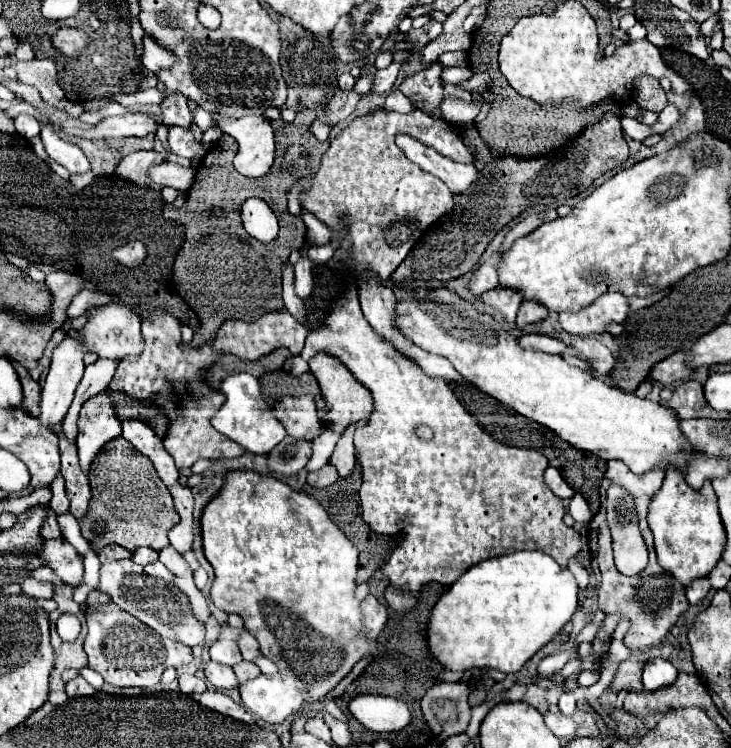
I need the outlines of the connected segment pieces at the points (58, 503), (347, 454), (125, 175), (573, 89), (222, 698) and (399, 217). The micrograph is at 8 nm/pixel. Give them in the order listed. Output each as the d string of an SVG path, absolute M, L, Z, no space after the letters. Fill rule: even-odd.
M61 473L55 475L55 479L53 479L53 483L51 483L51 491L53 491L53 497L51 497L51 501L49 501L49 507L51 507L57 515L67 513L67 511L69 511L69 499L67 499L67 495L65 495L65 485L63 485L63 475L61 475Z
M367 420L350 425L343 433L343 437L337 441L337 447L333 455L329 457L329 465L333 465L339 473L339 477L349 477L355 469L355 447L353 447L353 433L356 429L367 424Z
M137 151L137 153L123 157L123 161L119 163L115 173L121 179L127 179L127 181L141 187L141 173L145 173L151 165L157 165L157 163L163 163L163 161L165 159L157 151Z
M569 1L559 5L553 15L523 17L501 41L499 67L519 95L531 97L537 103L575 99L581 109L605 99L619 103L629 101L631 83L639 75L651 75L657 79L667 77L675 93L685 93L691 87L681 75L663 63L659 49L649 41L631 41L617 47L613 57L601 61L597 61L597 53L598 33L593 17L581 3Z
M219 691L191 693L191 697L193 697L197 703L201 703L201 705L205 705L205 707L209 707L209 709L221 713L221 715L233 717L233 719L243 721L243 723L255 723L255 719L251 717L251 713L247 713L247 711L245 711L241 705L237 705L231 697L227 697L227 695L219 693Z
M419 109L405 115L375 111L367 117L355 117L351 125L331 141L327 153L321 157L313 187L301 203L329 225L333 237L343 229L347 231L353 243L351 265L355 271L369 269L383 281L389 279L407 257L421 233L453 207L449 187L439 177L413 165L413 161L397 149L393 141L397 133L409 133L455 161L473 163L473 155L451 123L443 119L437 121Z

